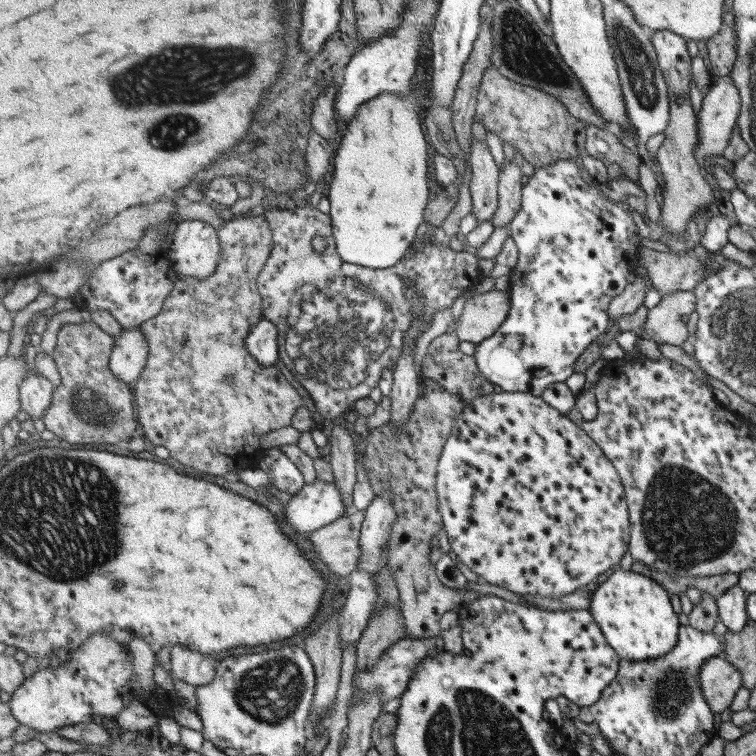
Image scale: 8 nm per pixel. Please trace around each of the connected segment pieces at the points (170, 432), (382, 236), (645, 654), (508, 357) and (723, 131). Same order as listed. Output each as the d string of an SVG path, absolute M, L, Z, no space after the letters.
M259 210L247 213L242 217L232 217L226 224L223 224L218 233L220 235L223 258L221 258L221 263L219 263L215 275L205 279L186 277L181 282L177 281L176 288L173 290L172 295L168 297L160 314L156 318L140 324L141 332L147 336L150 353L147 366L145 366L141 378L134 384L134 396L137 398L135 399L135 404L137 404L137 412L139 412L137 420L141 421L144 437L149 439L154 446L164 446L168 449L172 458L175 458L176 461L185 466L190 466L199 471L203 470L206 473L217 474L217 476L228 479L236 479L239 476L239 472L243 472L243 470L260 468L261 458L265 456L267 451L265 447L261 446L261 439L270 433L286 428L285 426L292 426L293 416L303 407L305 400L277 366L265 367L265 365L261 365L248 349L248 336L251 335L253 329L263 318L264 297L260 294L257 282L261 270L270 258L273 246L275 246L275 243L273 243L274 233L272 226L269 225L268 218L266 218L265 213Z
M417 75L411 82L411 94L401 98L397 94L385 92L373 100L359 106L355 118L346 126L341 143L334 159L334 175L328 193L330 216L332 217L333 237L336 247L345 262L359 264L374 269L396 266L409 253L413 240L417 238L419 226L423 226L423 216L427 202L432 198L427 180L430 172L432 148L421 116L419 96L426 94L428 78Z
M615 569L594 592L590 611L600 624L605 641L620 659L654 660L675 645L679 628L677 615L671 609L667 592L651 578Z
M559 160L556 164L536 169L534 174L525 181L522 191L521 210L515 216L514 221L510 225L513 240L517 242L520 257L518 265L512 270L509 276L509 292L512 297L512 308L505 320L504 324L497 332L475 348L474 356L477 358L477 366L481 370L481 374L499 386L503 391L507 392L527 392L533 393L535 396L542 396L545 389L553 383L564 383L575 374L575 362L579 360L579 356L595 342L595 338L599 334L605 332L607 326L607 304L611 303L613 298L620 295L627 284L627 274L631 272L631 266L635 264L635 260L629 258L637 254L637 246L639 246L639 235L637 235L637 226L633 224L633 216L631 210L625 206L625 202L611 202L605 198L605 194L601 192L599 183L593 181L592 184L585 182L585 178L581 176L581 170L577 166L575 160Z
M717 76L711 84L711 89L705 93L699 109L699 117L695 123L696 138L699 140L696 150L696 162L699 167L704 166L704 161L714 155L722 155L723 149L728 144L731 130L739 116L740 98L737 88L733 86L731 76Z

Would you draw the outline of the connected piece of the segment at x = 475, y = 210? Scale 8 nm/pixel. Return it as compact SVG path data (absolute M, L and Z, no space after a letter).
M473 136L470 154L472 170L469 189L472 199L471 213L477 222L491 221L499 208L498 187L500 167L487 141Z

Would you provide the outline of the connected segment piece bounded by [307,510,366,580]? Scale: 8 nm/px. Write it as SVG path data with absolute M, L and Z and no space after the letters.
M355 510L307 535L320 560L343 580L361 564L361 534L365 517L366 511Z

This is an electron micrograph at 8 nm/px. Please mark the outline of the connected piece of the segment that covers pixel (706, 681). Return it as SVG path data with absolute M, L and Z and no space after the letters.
M722 655L709 658L699 668L699 689L711 713L721 713L730 706L737 690L741 688L741 673L724 660Z

